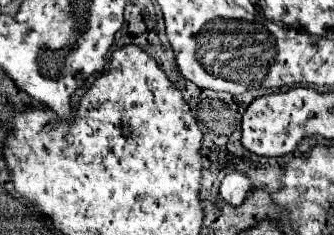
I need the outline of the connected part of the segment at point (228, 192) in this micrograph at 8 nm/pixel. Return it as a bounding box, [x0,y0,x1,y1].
[220,172,252,206]

